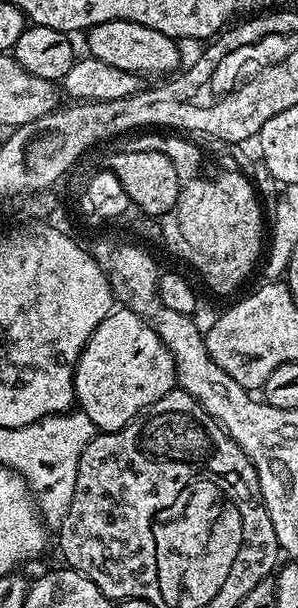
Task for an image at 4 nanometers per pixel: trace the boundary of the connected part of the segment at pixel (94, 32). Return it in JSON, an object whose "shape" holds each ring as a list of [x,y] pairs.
{"shape":[[[113,20],[112,22],[100,22],[88,29],[85,33],[86,52],[97,58],[100,62],[108,62],[108,66],[116,66],[117,69],[128,70],[140,78],[146,76],[158,76],[154,78],[166,78],[179,71],[182,56],[178,53],[179,41],[174,40],[168,34],[160,34],[160,30],[152,30],[152,26],[140,26],[140,22],[128,22],[127,20]]]}

